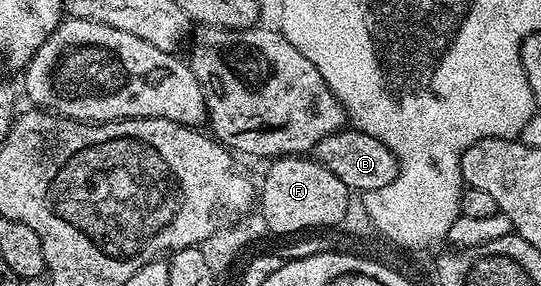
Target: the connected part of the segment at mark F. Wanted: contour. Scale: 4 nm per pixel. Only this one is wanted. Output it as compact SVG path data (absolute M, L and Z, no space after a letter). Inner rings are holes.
M288 155L278 157L266 171L260 183L260 194L265 204L266 219L276 231L291 231L306 224L331 223L342 215L345 207L344 181L336 177L314 157Z

